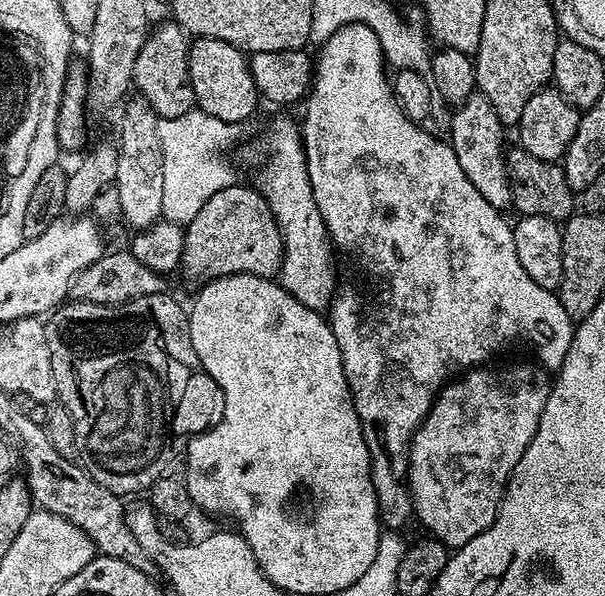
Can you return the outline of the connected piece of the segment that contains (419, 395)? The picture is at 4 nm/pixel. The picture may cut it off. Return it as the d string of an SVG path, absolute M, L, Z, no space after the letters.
M346 23L337 33L333 33L318 48L319 59L313 63L313 78L311 90L305 96L307 108L303 111L301 121L301 134L303 136L303 151L307 154L307 168L309 181L313 185L313 197L317 201L317 209L321 209L321 217L327 226L336 252L344 251L355 262L355 267L367 278L367 292L362 295L353 284L347 283L338 288L329 308L329 322L333 337L337 337L337 345L341 349L341 361L347 383L351 387L351 397L355 400L355 408L363 426L363 436L371 454L371 480L375 485L375 496L379 502L379 513L382 522L388 528L399 529L403 519L411 519L413 508L411 496L404 480L395 472L391 463L406 464L407 449L411 445L411 438L415 435L423 419L431 412L435 397L447 386L452 377L474 369L480 365L490 364L494 355L502 353L506 347L532 347L535 350L534 358L548 372L558 371L565 361L565 353L569 353L571 339L575 336L575 327L569 313L561 305L558 294L549 289L541 289L525 269L521 269L521 261L517 261L517 249L513 245L513 227L503 220L504 216L477 189L473 189L473 181L465 177L465 169L461 169L461 161L457 161L457 153L453 153L450 142L434 139L426 130L426 126L414 123L401 109L399 99L393 90L390 78L383 76L383 63L385 56L381 49L381 41L373 29L364 23Z

